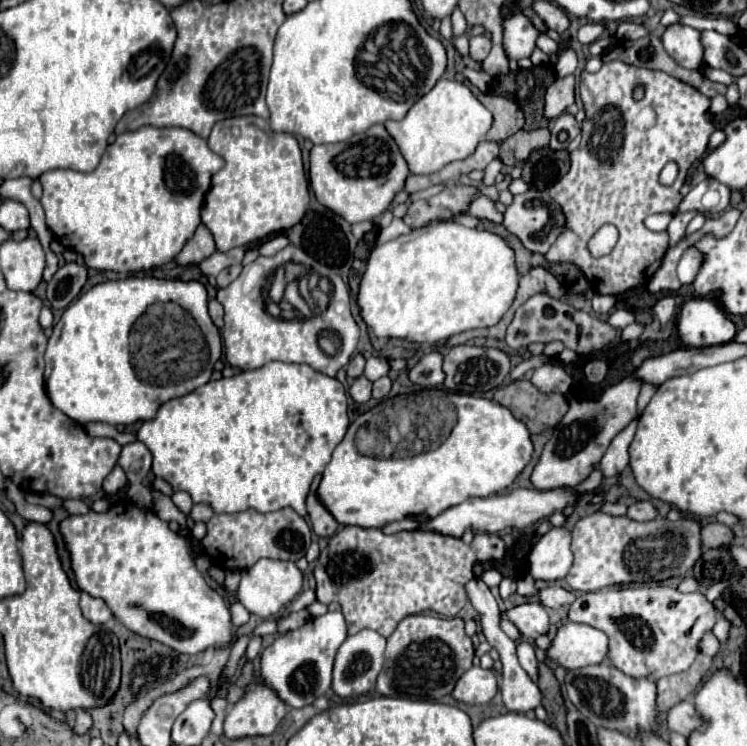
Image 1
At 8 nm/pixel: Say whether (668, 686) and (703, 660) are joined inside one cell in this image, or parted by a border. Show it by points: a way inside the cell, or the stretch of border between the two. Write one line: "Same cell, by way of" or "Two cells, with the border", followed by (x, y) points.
Same cell, by way of (673, 686)

